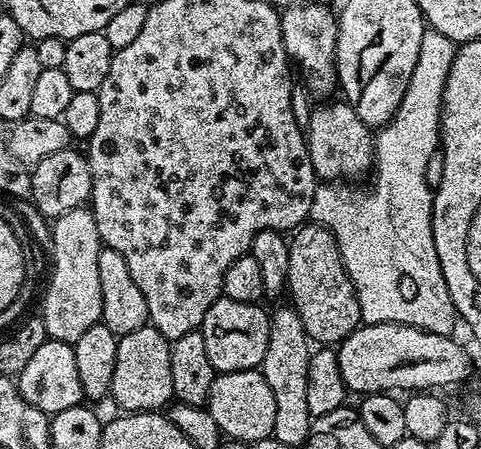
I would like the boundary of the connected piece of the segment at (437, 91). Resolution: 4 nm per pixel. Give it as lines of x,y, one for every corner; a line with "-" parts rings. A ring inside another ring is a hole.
426,28
423,35
423,43
419,43
419,59
415,59
415,71
411,71
411,79
407,83
407,91
399,103
394,115
385,125
380,126
375,133
375,170
373,186
370,189
352,189
349,185
337,185
341,183
321,183
313,193
313,202
309,208
308,220
315,225
321,225
333,234
335,243
341,252
341,261
345,264
347,275
353,284
353,290
359,303
361,320
366,325
382,325
392,321
395,325
410,325
416,329
422,329
435,335
450,336
453,328
459,325
457,308
453,305
451,295
447,291
447,283
443,279
443,271
439,267
439,255
435,251
435,239
433,238
433,194
434,190
429,187
427,181
427,161
435,150
439,148
441,136
441,111
444,106
444,91
447,77
453,66
453,60
457,57
458,42
447,39
445,35
431,28

